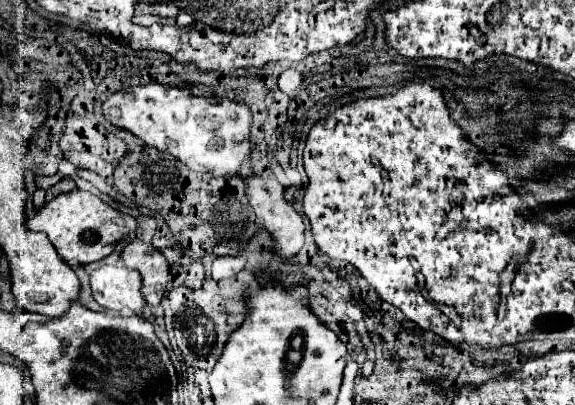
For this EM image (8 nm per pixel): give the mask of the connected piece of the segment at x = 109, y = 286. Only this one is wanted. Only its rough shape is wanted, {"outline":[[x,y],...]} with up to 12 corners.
{"outline":[[125,266],[91,272],[93,298],[133,314],[145,306],[141,274]]}

